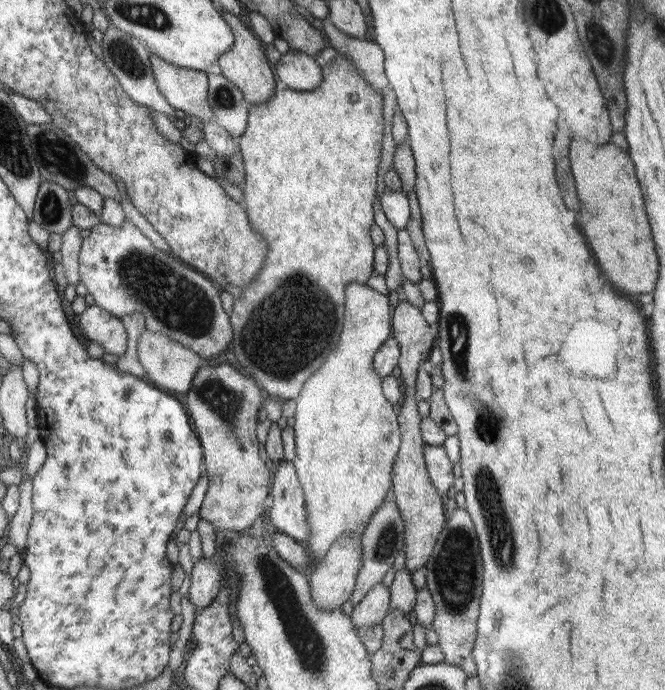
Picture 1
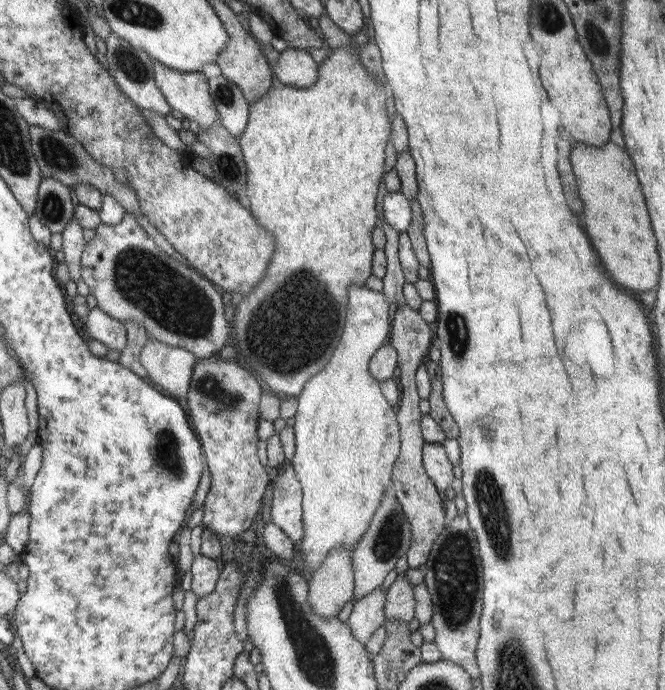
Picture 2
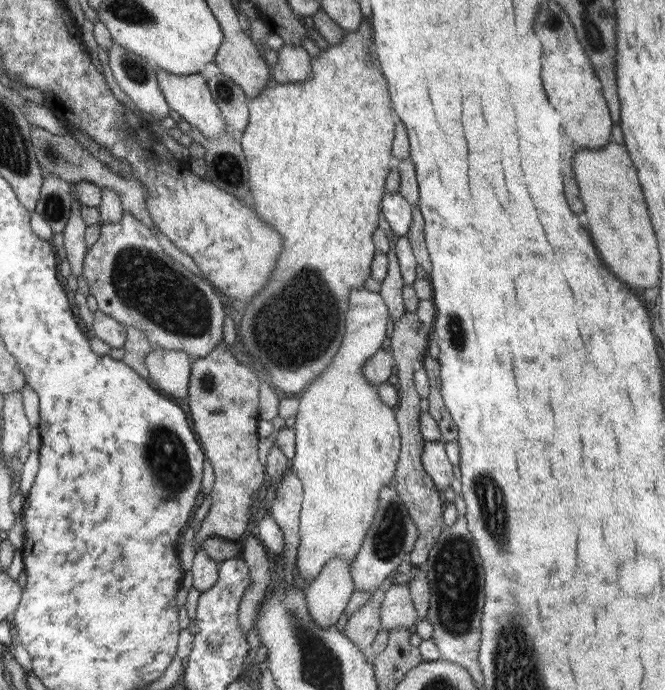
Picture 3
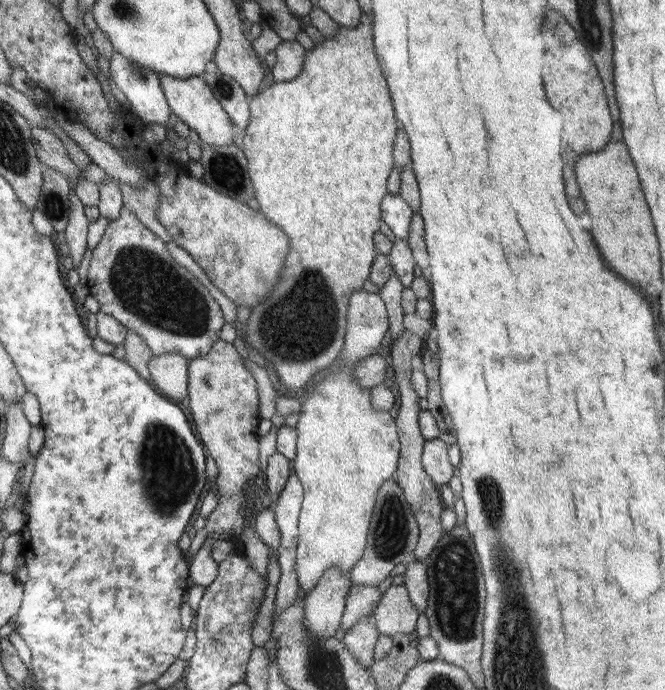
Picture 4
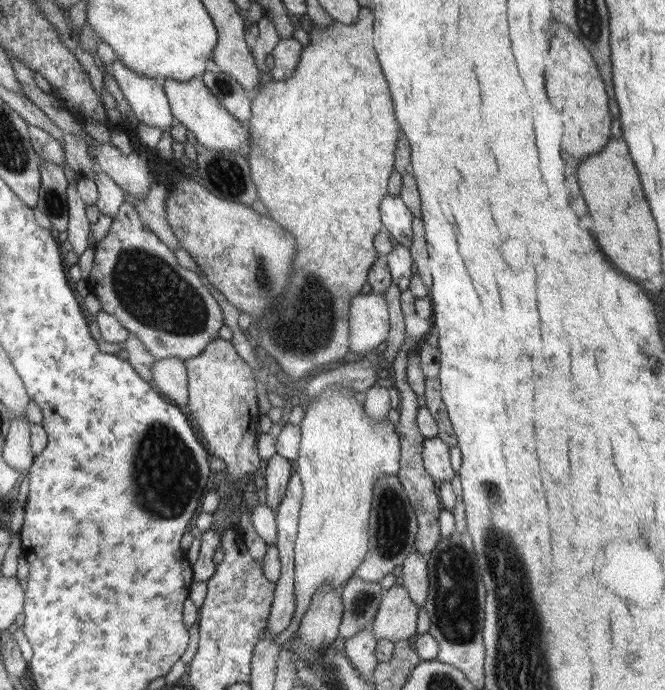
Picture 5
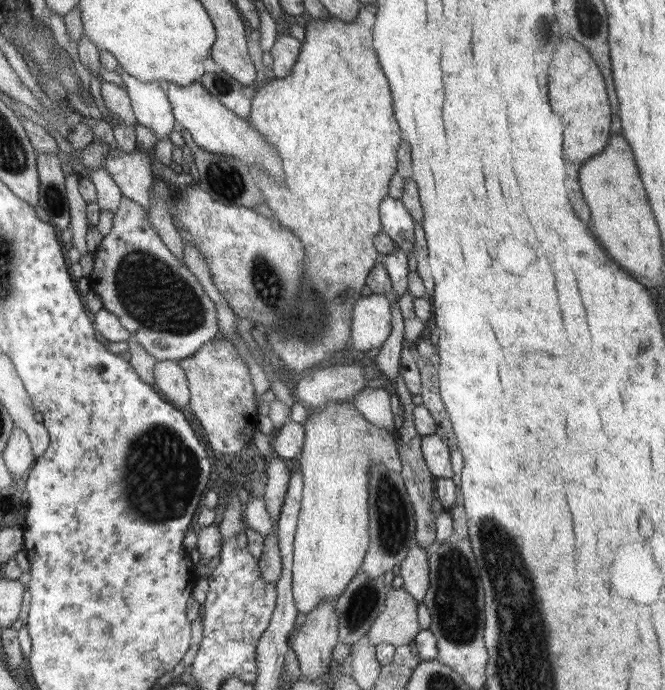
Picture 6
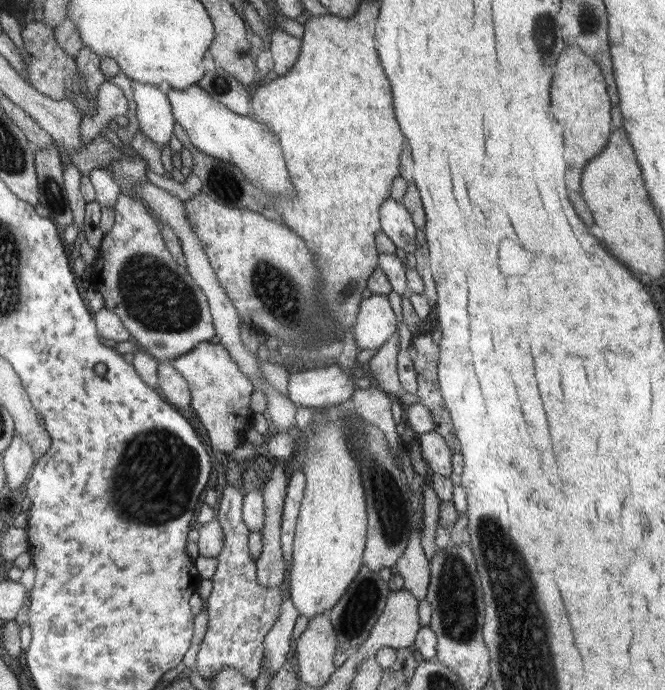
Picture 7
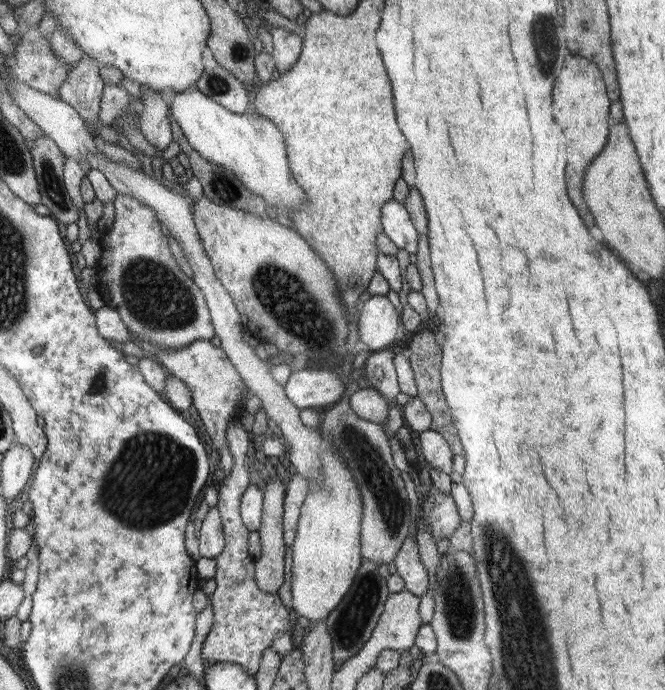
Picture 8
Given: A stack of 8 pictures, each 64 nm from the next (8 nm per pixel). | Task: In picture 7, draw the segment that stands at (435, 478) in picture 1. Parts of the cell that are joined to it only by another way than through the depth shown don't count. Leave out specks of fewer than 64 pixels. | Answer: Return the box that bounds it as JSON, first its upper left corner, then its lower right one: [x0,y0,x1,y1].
[418,431,452,477]

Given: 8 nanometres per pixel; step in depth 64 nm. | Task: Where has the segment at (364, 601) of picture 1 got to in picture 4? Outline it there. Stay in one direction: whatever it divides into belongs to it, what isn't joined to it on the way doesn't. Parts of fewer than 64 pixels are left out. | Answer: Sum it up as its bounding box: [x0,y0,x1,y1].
[342,614,378,669]

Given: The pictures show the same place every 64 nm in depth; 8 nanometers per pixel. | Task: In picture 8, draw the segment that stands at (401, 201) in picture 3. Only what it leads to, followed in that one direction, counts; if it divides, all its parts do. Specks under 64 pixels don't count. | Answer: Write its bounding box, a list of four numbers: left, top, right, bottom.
[380,199,418,254]

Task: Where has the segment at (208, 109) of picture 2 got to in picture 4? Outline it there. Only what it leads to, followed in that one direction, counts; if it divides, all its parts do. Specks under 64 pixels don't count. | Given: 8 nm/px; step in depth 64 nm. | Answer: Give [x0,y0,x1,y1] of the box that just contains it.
[159,75,234,146]

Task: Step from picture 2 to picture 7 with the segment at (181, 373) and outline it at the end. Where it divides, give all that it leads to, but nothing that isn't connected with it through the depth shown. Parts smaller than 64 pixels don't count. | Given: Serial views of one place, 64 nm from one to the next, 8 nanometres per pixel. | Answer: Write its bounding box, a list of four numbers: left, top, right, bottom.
[157,362,190,408]

